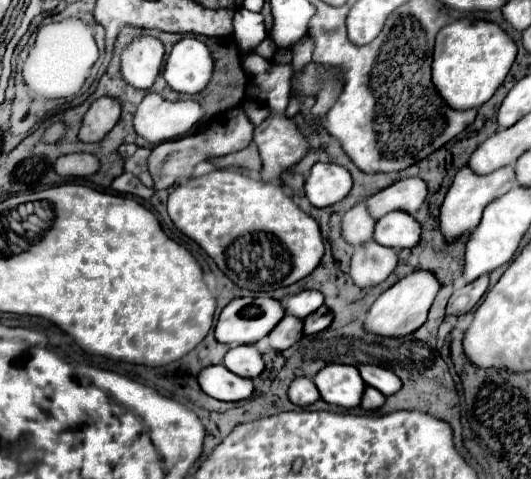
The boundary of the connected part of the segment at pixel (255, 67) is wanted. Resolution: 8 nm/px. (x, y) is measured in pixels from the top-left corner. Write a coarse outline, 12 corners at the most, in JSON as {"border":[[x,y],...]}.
{"border":[[251,53],[243,59],[247,75],[271,69],[271,61]]}

